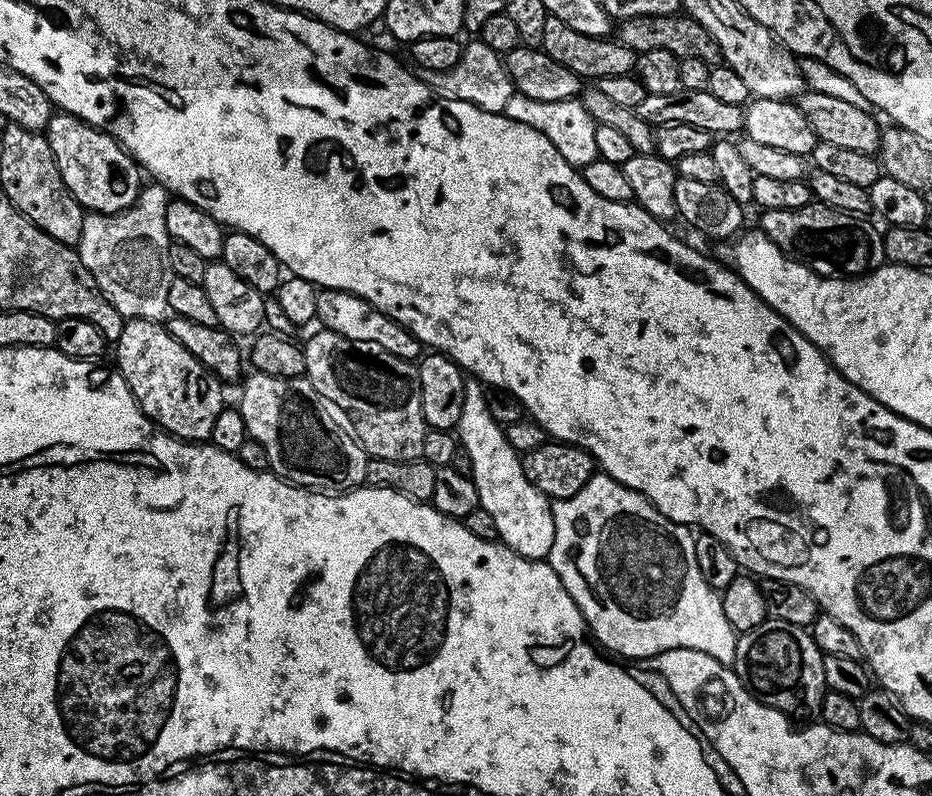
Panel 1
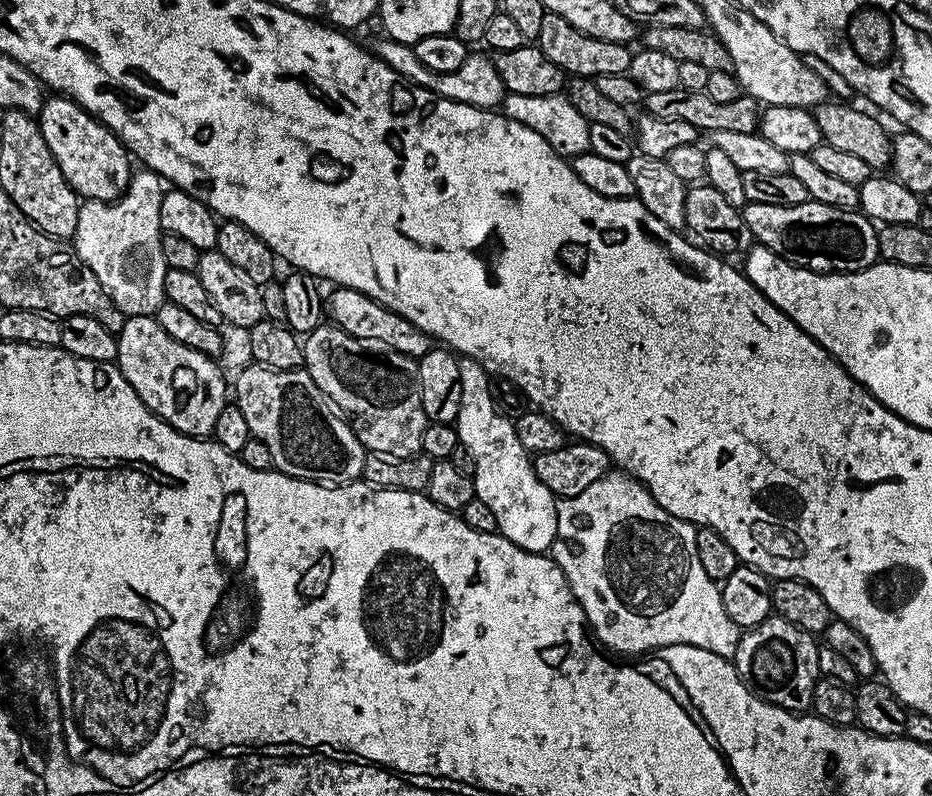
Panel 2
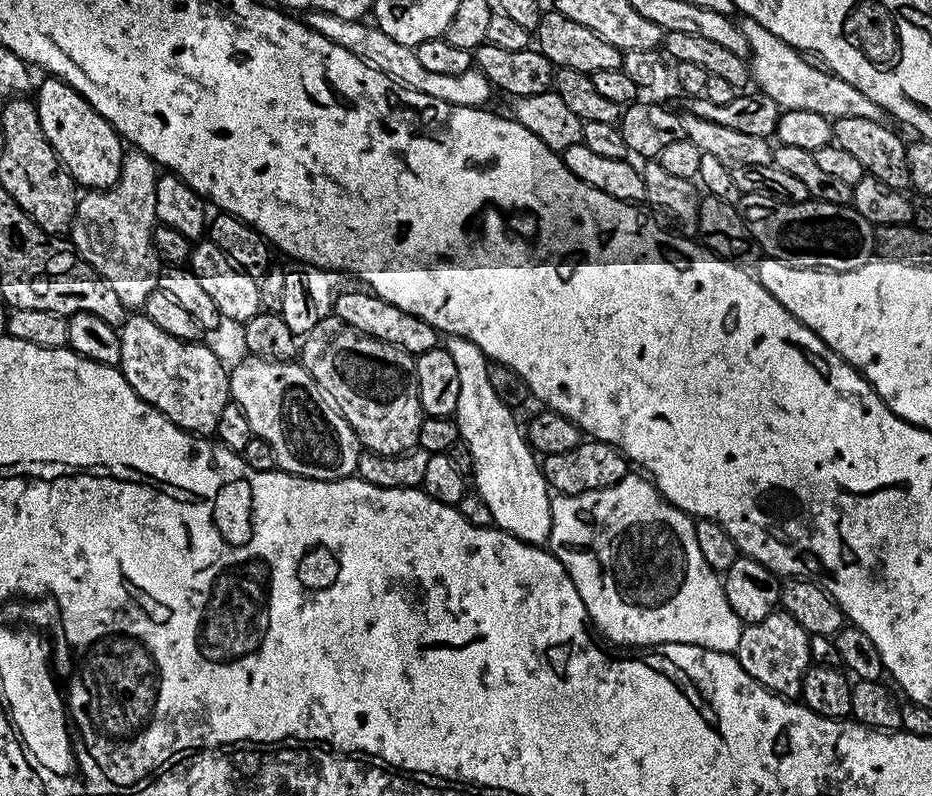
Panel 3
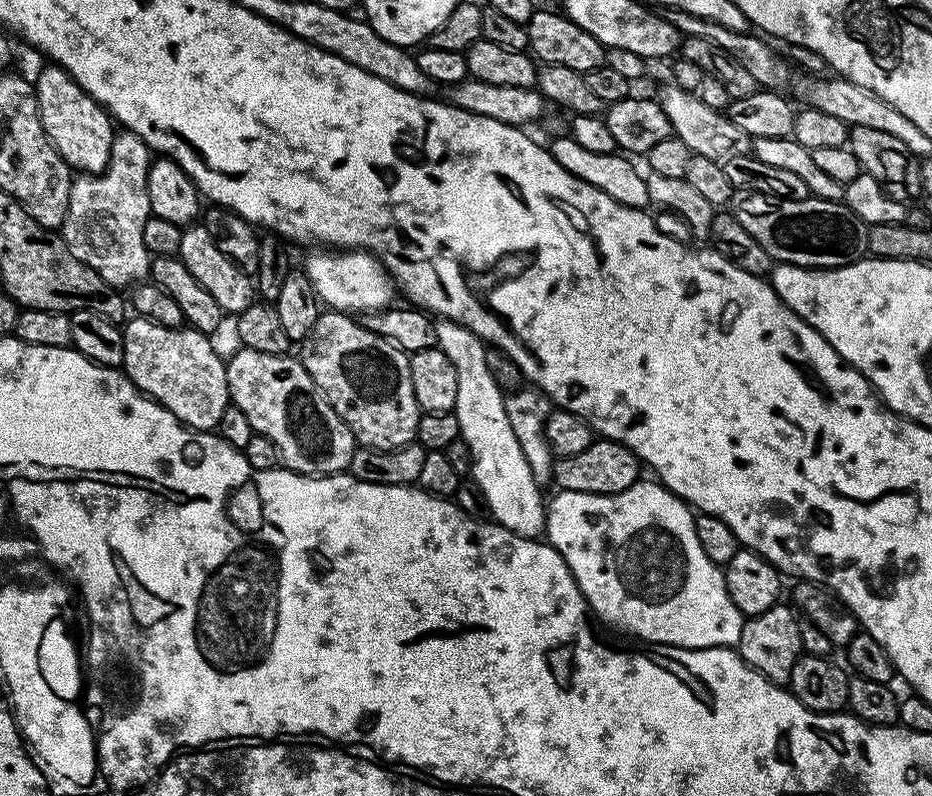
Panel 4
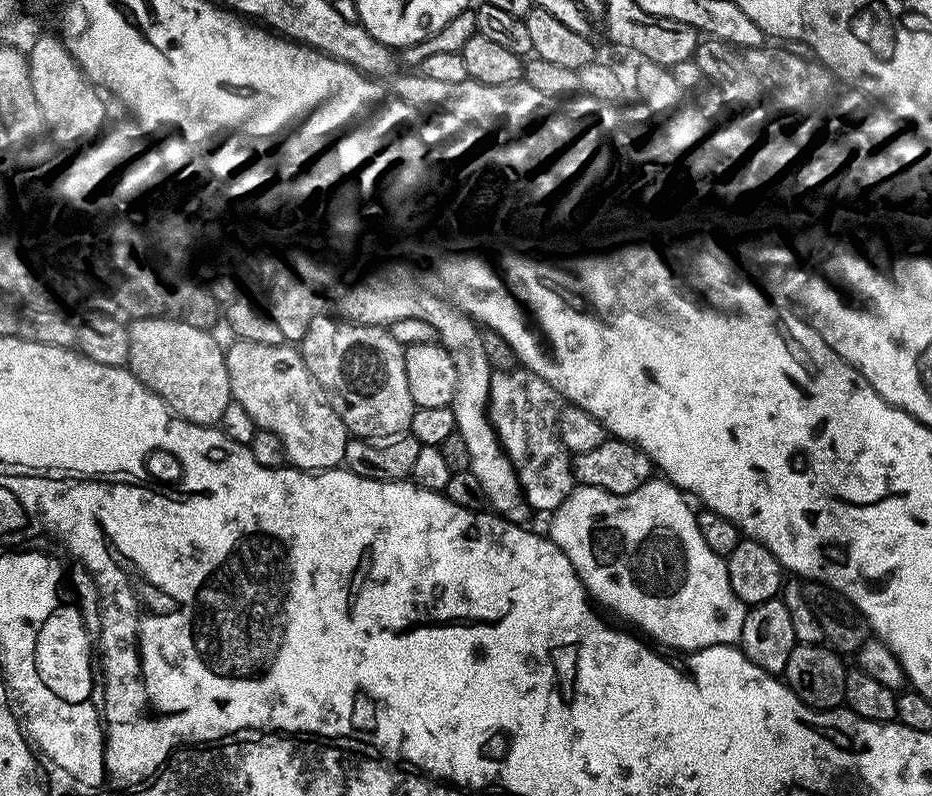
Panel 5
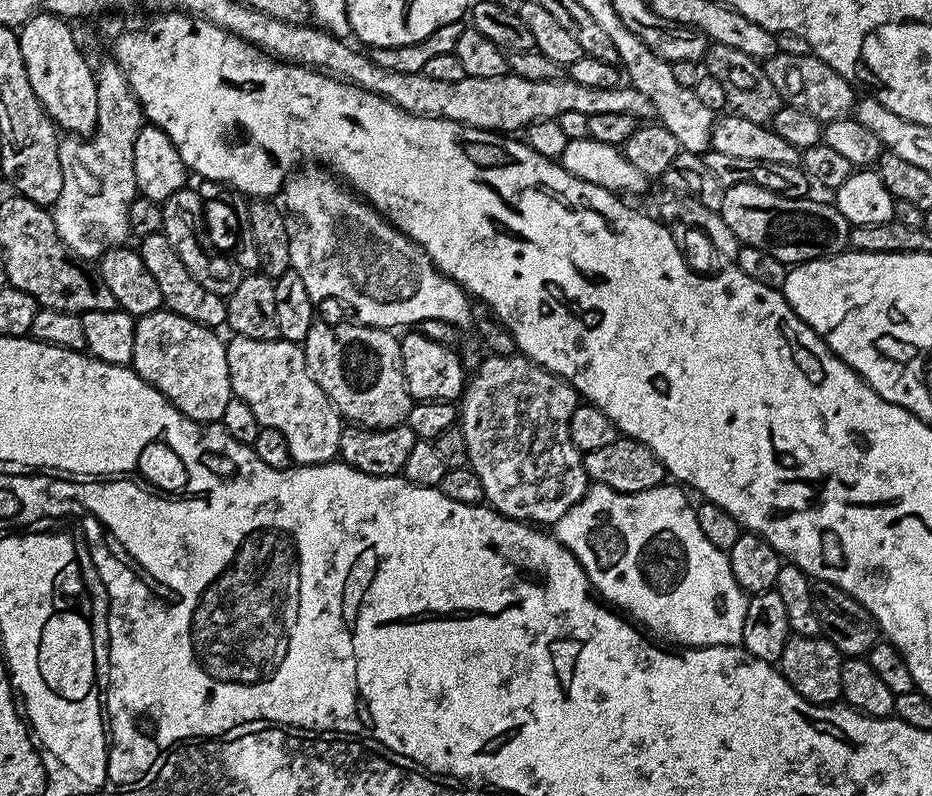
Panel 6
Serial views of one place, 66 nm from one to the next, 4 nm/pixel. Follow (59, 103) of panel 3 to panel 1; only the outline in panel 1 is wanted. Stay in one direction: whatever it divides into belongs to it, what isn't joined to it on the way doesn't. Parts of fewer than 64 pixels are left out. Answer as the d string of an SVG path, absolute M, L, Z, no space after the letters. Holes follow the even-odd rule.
M57 111L50 118L46 135L50 150L54 150L54 162L58 162L62 182L66 182L70 194L74 194L76 201L88 212L118 214L138 198L142 169L109 132L68 112Z

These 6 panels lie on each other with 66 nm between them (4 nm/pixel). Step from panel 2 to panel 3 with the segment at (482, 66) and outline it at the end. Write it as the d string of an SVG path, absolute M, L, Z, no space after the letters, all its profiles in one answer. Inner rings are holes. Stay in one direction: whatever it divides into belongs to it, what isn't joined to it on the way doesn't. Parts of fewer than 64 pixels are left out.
M309 11L306 23L309 28L322 34L322 38L330 38L330 42L342 46L342 50L350 50L350 54L362 58L362 62L382 70L382 74L386 74L391 80L396 81L401 88L418 90L418 94L430 94L430 98L438 98L442 102L471 108L485 107L489 103L487 100L494 96L494 89L486 78L486 74L479 72L475 66L466 70L466 74L433 74L431 70L425 70L418 63L415 47L402 42L394 42L394 38L390 38L390 34L386 34L381 28L375 27L363 19L343 20L334 14Z

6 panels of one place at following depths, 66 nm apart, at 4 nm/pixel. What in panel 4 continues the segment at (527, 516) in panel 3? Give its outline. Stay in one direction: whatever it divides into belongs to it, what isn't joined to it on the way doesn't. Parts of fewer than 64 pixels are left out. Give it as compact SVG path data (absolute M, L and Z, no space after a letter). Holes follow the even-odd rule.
M443 318L436 320L436 347L450 358L454 374L458 374L458 398L454 411L460 439L470 446L470 476L482 494L486 494L491 519L519 536L539 537L546 528L546 500L540 497L541 485L537 484L530 470L530 462L526 462L526 454L522 454L522 446L518 446L518 438L514 438L510 418L506 418L505 393L500 391L498 382L494 382L486 366L488 348L478 334L458 322Z

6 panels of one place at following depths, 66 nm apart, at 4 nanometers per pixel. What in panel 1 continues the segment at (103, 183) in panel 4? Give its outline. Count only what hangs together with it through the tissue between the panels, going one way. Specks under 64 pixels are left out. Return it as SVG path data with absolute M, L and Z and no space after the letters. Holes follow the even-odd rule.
M155 182L141 187L138 198L118 214L88 212L82 222L82 238L78 251L82 266L94 274L94 282L102 294L128 320L169 319L170 246L174 242L166 230L166 206L170 193Z

